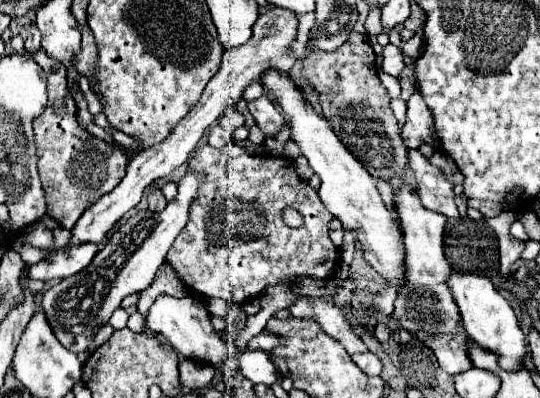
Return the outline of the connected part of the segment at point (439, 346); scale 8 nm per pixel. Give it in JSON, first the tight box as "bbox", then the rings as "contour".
{"bbox":[394,184,472,376],"contour":[[[400,184],[398,192],[394,194],[394,210],[398,212],[406,246],[406,284],[396,296],[394,318],[410,334],[420,338],[430,350],[434,350],[442,370],[452,376],[466,372],[472,362],[466,352],[464,328],[458,314],[458,306],[454,306],[454,298],[446,286],[446,280],[452,274],[452,268],[444,258],[442,246],[444,226],[448,218],[444,214],[424,208],[416,188],[410,184]]]}

